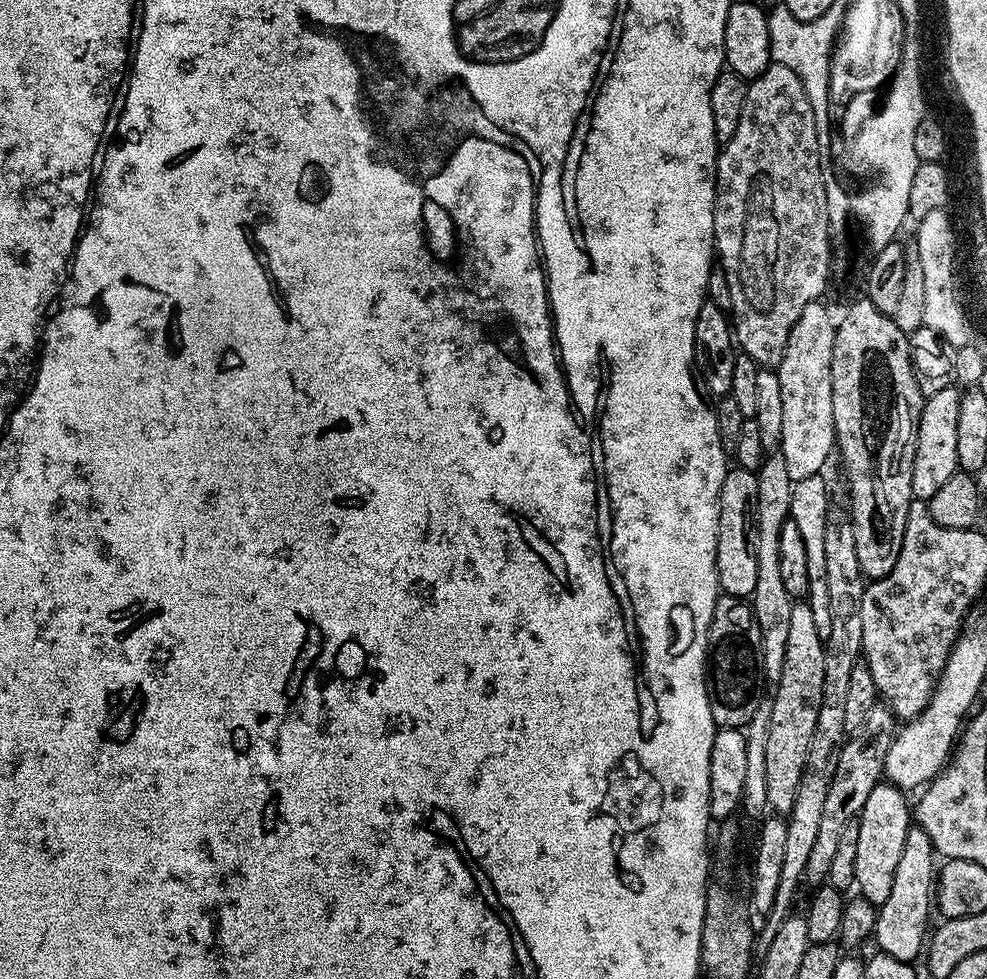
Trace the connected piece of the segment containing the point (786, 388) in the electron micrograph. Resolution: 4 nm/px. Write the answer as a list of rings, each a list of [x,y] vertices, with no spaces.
[[[813,302],[802,310],[802,318],[794,322],[782,362],[775,369],[782,386],[782,438],[779,455],[786,458],[793,482],[821,475],[828,455],[836,448],[834,402],[832,401],[832,355],[837,321],[832,320],[824,302]]]

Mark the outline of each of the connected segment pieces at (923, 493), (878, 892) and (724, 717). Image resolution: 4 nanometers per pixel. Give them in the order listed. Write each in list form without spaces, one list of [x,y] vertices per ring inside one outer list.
[[[953,386],[927,397],[916,427],[916,449],[912,467],[912,494],[927,502],[958,470],[958,406],[961,389]]]
[[[881,782],[870,790],[870,798],[866,798],[866,806],[862,806],[859,820],[858,848],[855,851],[854,878],[855,891],[868,899],[875,906],[886,902],[891,888],[894,886],[894,870],[898,866],[902,846],[906,843],[906,834],[913,823],[914,816],[910,811],[908,800],[901,789],[890,783]]]
[[[717,595],[708,627],[706,679],[710,714],[721,728],[743,729],[751,722],[760,700],[765,699],[766,680],[760,663],[762,630],[754,618],[751,603],[742,596]]]

